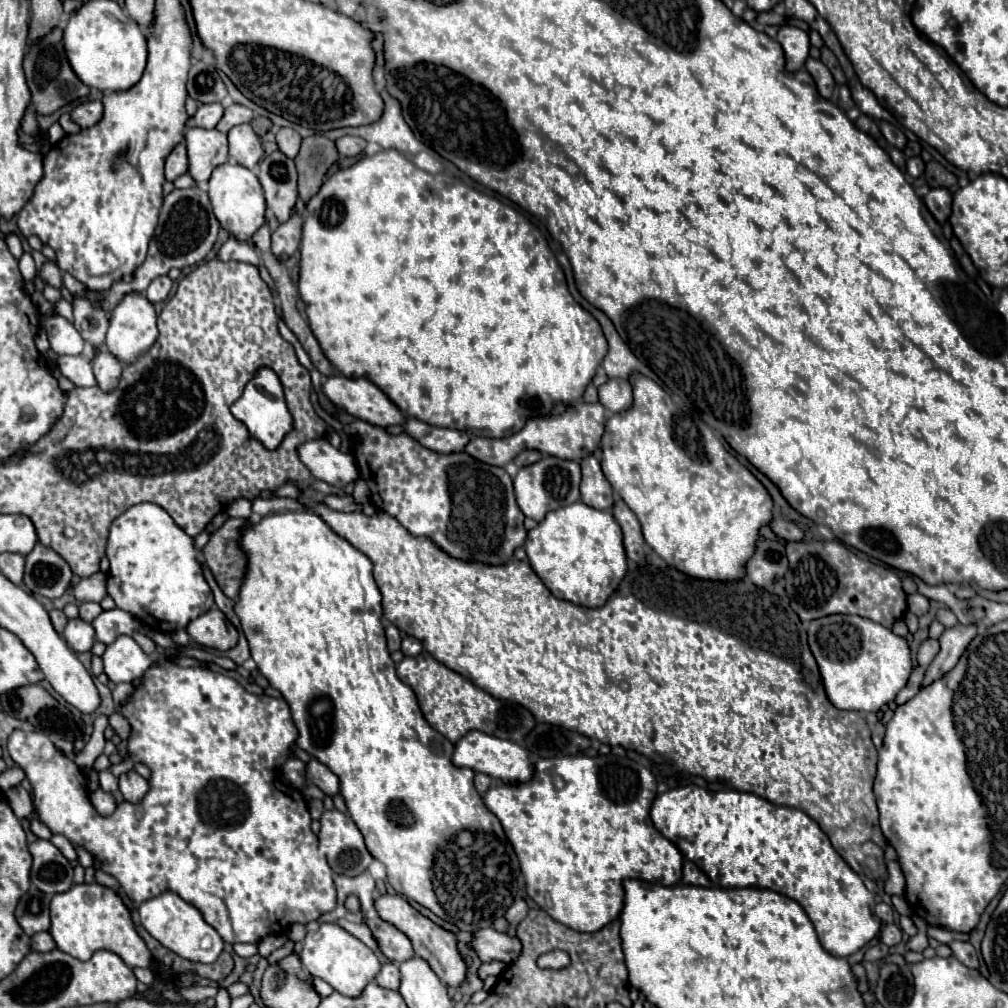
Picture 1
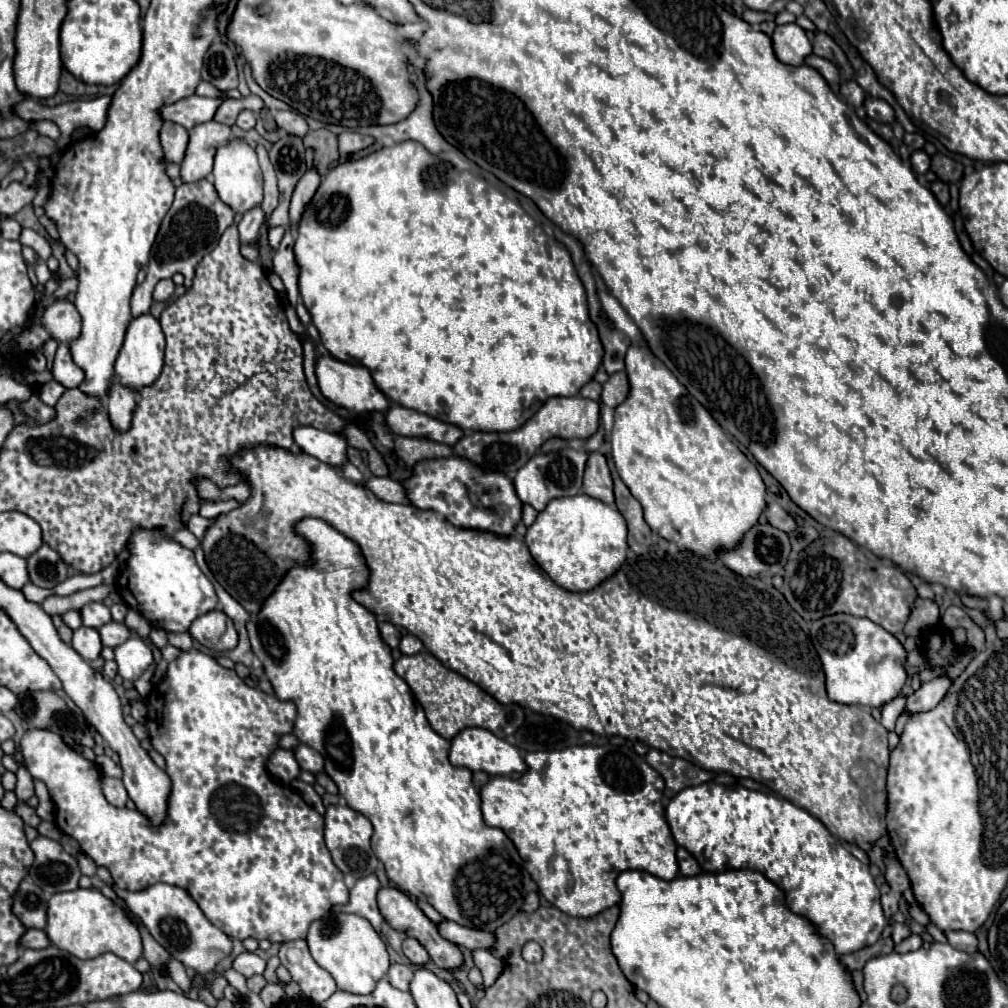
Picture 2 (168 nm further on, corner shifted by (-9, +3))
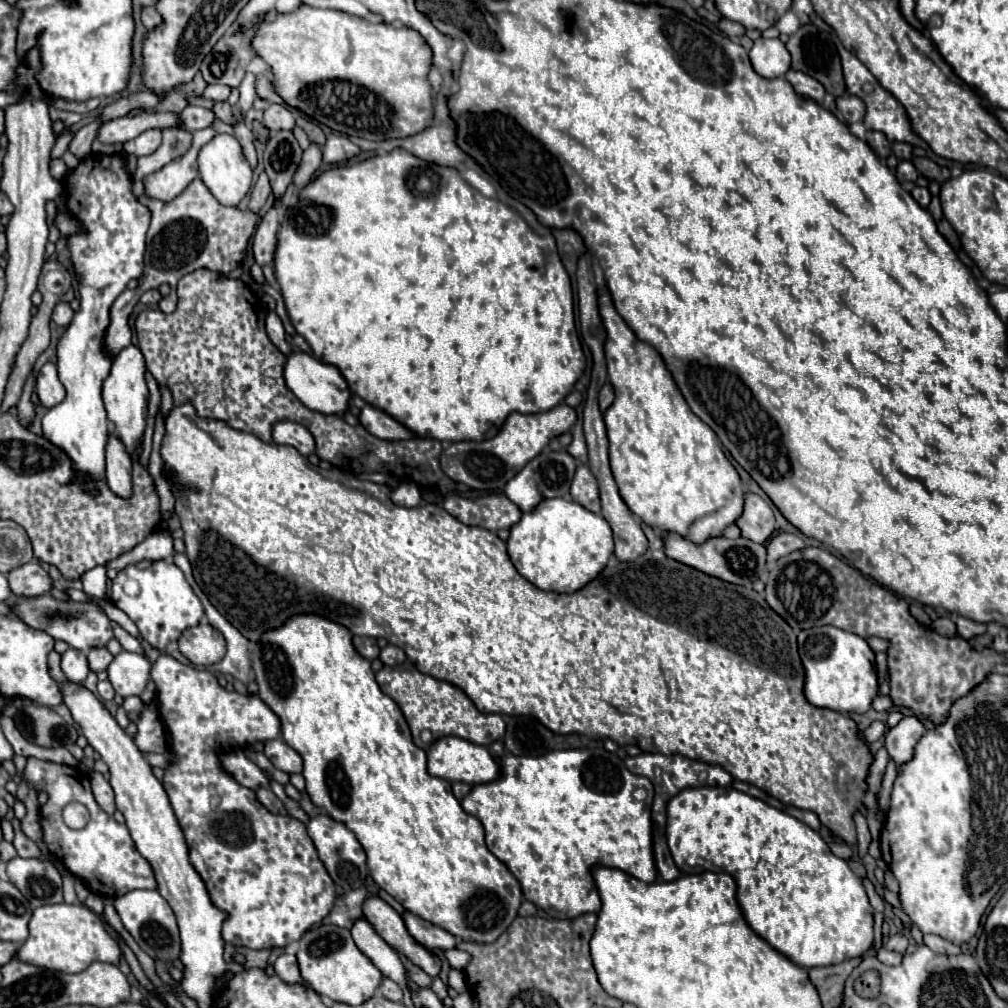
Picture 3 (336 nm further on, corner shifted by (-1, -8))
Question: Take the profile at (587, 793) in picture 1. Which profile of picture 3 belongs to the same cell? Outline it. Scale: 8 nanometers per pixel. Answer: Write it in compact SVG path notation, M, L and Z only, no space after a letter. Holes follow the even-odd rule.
M583 747L549 751L539 757L505 755L499 757L499 765L501 775L491 783L473 785L469 795L461 801L461 807L483 823L489 851L513 873L527 901L555 919L571 919L583 913L597 913L601 907L599 893L591 881L593 865L621 869L645 883L657 879L649 831L653 785L649 779L633 775L619 755L603 747ZM639 787L647 791L645 801L633 797L633 791Z

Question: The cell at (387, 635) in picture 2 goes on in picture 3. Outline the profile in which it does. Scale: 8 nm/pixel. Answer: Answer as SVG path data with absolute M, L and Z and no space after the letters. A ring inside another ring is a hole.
M353 637L353 645L355 645L357 653L369 661L377 659L377 655L379 655L379 647L375 645L375 639L371 639L371 637Z

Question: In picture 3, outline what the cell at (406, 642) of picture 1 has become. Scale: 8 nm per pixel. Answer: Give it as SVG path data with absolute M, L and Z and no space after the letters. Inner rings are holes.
M387 645L387 647L381 649L379 659L383 661L383 665L395 667L395 665L401 665L401 663L405 661L405 653L403 653L403 649L399 649L399 647L395 647L395 645Z

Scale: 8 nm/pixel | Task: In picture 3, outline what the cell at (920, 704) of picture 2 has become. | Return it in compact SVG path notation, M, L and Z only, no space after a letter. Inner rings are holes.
M915 715L903 717L897 727L889 729L885 737L885 749L897 767L913 759L913 749L917 741L923 737L923 733L923 723Z

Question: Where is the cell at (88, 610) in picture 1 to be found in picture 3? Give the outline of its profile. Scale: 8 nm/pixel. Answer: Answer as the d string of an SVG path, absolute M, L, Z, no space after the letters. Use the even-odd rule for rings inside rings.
M51 593L39 597L17 597L11 611L29 627L45 631L53 639L65 641L69 647L87 653L91 647L105 647L113 639L113 627L101 607L89 603L77 603L71 599L55 599Z

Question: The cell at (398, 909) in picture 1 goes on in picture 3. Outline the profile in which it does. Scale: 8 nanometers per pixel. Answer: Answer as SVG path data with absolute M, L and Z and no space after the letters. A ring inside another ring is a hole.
M373 895L365 899L363 915L393 949L403 953L413 965L421 967L427 975L437 977L441 969L441 961L407 933L401 915L391 905L387 905L381 897Z

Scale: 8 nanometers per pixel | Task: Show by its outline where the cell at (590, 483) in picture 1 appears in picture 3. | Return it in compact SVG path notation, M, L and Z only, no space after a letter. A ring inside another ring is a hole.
M579 465L575 479L571 483L571 497L573 501L577 501L579 505L583 505L585 509L593 511L593 513L601 513L601 505L599 505L599 487L597 487L597 479L593 477L591 469L587 465Z

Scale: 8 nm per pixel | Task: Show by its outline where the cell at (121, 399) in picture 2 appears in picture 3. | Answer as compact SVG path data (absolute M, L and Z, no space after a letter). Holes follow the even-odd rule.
M109 435L107 447L107 483L117 497L131 499L131 459L129 455L125 455L125 447L121 447L121 443L113 439L113 435Z

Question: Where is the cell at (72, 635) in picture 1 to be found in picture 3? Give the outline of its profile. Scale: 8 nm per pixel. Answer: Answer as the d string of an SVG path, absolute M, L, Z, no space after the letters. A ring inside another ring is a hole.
M67 649L63 655L61 655L61 669L67 677L69 683L75 683L75 685L81 685L89 673L89 665L87 665L87 659L85 659L85 653L81 651L73 651L73 649Z

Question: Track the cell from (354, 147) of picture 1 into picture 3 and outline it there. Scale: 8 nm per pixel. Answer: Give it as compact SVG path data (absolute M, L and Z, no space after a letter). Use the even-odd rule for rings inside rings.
M329 135L327 137L327 143L323 147L323 161L325 163L341 163L341 161L347 161L351 157L355 157L361 149L349 141L349 137L345 135Z

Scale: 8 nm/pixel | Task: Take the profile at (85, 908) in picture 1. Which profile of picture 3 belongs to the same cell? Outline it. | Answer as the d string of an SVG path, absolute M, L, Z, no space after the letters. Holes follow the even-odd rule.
M43 905L37 907L29 921L29 937L19 945L15 957L23 963L53 969L61 973L79 973L89 967L93 961L103 963L119 963L121 949L115 939L103 927L99 915L95 915L85 905Z

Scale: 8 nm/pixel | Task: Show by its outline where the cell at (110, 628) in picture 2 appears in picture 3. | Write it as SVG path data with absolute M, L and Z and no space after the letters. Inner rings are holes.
M99 647L99 649L93 649L87 653L87 661L89 661L89 669L99 673L99 671L107 669L107 665L113 661L113 655L105 647Z

